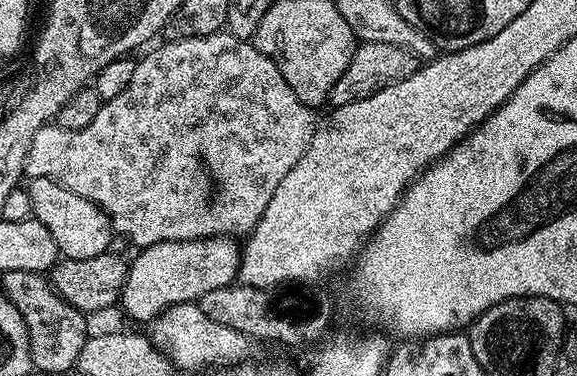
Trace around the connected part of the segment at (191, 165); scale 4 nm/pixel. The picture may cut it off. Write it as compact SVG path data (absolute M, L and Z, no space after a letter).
M227 31L214 35L182 39L181 41L164 41L157 49L149 48L144 58L139 58L134 67L134 79L126 86L122 95L114 95L114 99L103 102L94 115L94 123L82 127L82 131L66 131L61 125L49 123L43 125L34 135L30 143L30 151L26 155L24 172L29 178L49 177L62 187L74 191L74 195L82 195L82 199L90 199L110 219L113 234L133 241L136 247L166 243L167 241L193 241L203 237L230 237L251 233L262 211L266 211L266 203L270 203L270 195L286 179L286 174L302 159L306 147L310 147L310 139L318 124L313 110L303 105L290 91L286 79L282 79L282 71L262 50L256 48L251 40L236 37Z

